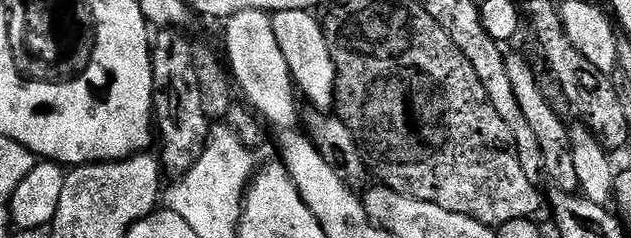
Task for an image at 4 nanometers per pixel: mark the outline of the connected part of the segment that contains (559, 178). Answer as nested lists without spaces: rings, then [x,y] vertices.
[[[510,55],[506,60],[506,72],[512,81],[512,89],[516,89],[516,101],[520,101],[520,110],[524,113],[524,121],[536,133],[540,140],[540,149],[544,149],[544,169],[546,178],[557,190],[577,192],[578,178],[576,177],[576,160],[572,158],[572,137],[570,127],[554,112],[552,104],[546,100],[534,71],[518,55]]]

